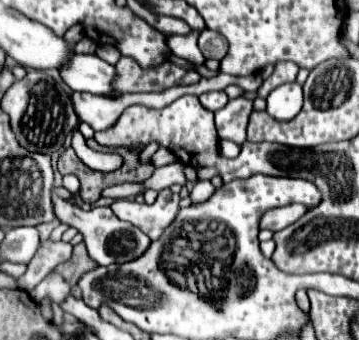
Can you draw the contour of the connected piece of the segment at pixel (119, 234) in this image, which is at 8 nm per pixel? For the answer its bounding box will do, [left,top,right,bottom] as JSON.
[53,193,151,265]

